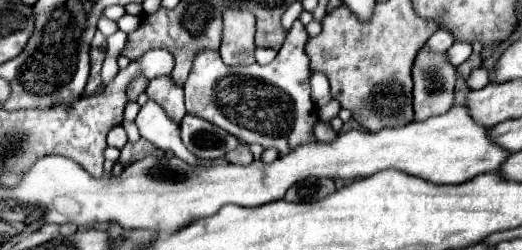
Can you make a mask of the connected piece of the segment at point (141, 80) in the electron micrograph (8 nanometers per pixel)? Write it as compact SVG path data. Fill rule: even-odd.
M143 76L137 77L133 82L131 82L127 89L127 97L129 98L129 101L136 101L138 96L145 92L146 87L147 79Z

